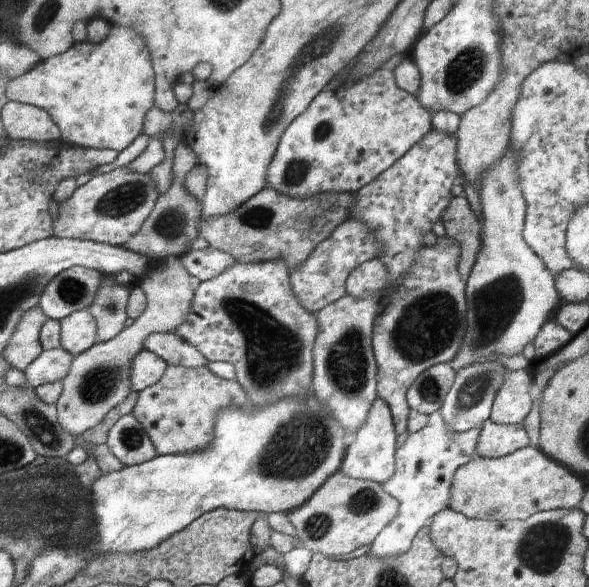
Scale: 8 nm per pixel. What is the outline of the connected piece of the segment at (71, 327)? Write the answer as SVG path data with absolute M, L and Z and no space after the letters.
M88 309L70 313L60 319L60 348L76 357L90 349L96 341L95 319Z

